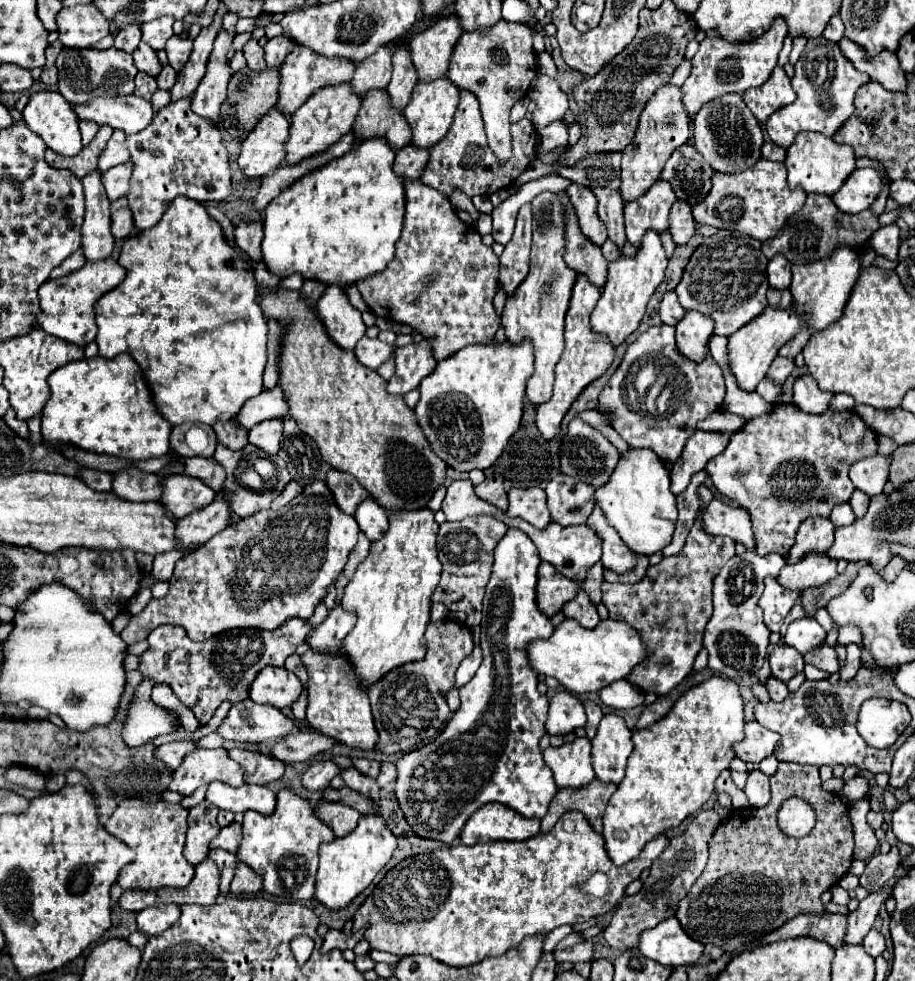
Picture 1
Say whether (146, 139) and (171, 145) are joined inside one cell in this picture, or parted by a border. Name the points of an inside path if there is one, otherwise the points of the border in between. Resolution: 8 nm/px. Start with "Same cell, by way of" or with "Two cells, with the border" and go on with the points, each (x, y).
Same cell, by way of (156, 146)

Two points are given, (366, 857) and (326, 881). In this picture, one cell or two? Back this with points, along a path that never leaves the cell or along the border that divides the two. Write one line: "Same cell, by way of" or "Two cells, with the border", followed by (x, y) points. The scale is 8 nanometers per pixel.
Same cell, by way of (356, 866)

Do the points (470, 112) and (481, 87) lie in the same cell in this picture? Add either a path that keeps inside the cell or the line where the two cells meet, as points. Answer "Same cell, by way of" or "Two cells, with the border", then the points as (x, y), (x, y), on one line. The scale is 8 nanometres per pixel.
Two cells, with the border (461, 90), (471, 91), (477, 96), (489, 148), (493, 149), (494, 155), (502, 163), (505, 163), (512, 156), (512, 136), (510, 131), (512, 123)

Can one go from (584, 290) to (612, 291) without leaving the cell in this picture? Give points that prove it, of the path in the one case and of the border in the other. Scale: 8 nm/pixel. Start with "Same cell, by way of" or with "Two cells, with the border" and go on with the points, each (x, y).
Two cells, with the border (602, 289), (601, 297), (591, 314), (590, 323), (593, 330), (605, 335), (606, 339), (609, 339), (614, 347)

